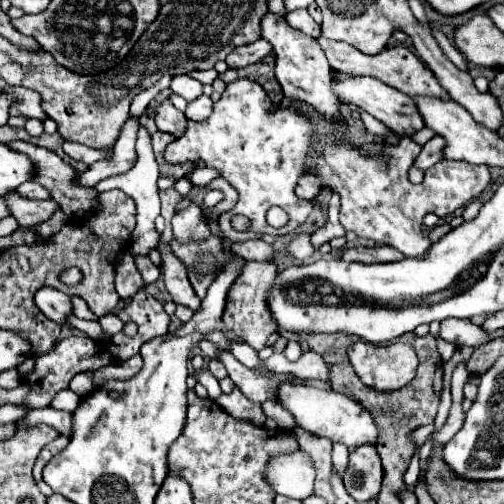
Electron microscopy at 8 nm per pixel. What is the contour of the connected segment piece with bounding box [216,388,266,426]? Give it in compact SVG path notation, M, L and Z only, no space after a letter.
M234 388L232 394L220 396L216 402L218 402L220 408L224 408L224 410L226 410L230 416L234 416L234 418L248 420L248 422L258 424L258 426L262 426L264 420L266 420L262 408L260 408L258 404L250 402L238 388Z

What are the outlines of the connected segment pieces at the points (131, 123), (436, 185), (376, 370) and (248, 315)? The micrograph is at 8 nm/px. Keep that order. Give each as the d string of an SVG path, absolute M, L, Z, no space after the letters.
M128 120L120 132L120 138L116 140L114 154L110 158L106 158L104 162L96 162L96 164L88 166L88 170L78 174L74 182L78 186L94 186L98 180L104 180L104 178L110 178L116 174L124 174L126 170L130 170L137 160L136 130L138 130L138 120Z
M404 136L396 146L386 146L390 160L368 158L360 148L336 146L330 140L320 144L320 152L322 158L316 158L310 164L310 174L298 182L296 194L306 200L314 200L324 186L330 186L342 198L340 224L344 230L354 232L358 238L372 238L380 244L394 246L404 256L420 256L430 246L430 240L422 236L420 224L428 212L434 212L440 218L450 216L454 210L464 208L468 202L478 198L490 184L488 166L452 160L440 160L424 172L422 184L410 184L408 170L418 156L418 144L408 136Z
M356 342L348 348L348 358L350 364L354 366L356 374L360 376L360 380L376 390L396 390L398 386L406 386L414 374L416 374L416 366L418 366L418 358L412 350L412 346L406 343L394 342L391 344L368 344L368 342Z
M246 262L244 270L240 272L240 278L236 278L236 284L232 286L228 294L228 306L224 310L224 326L226 330L234 332L238 338L242 338L246 344L250 344L256 352L262 350L276 326L272 326L272 316L268 314L268 308L264 306L264 298L268 296L268 286L272 286L276 276L276 266L272 262Z

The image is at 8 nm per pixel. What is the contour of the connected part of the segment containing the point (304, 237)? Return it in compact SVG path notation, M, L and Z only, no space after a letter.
M298 234L290 246L288 246L290 254L302 254L302 260L308 260L314 254L314 248L310 244L310 234Z

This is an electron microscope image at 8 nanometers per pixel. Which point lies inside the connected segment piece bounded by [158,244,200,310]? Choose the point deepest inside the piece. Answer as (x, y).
(175, 275)

